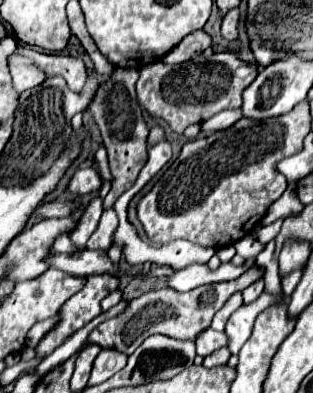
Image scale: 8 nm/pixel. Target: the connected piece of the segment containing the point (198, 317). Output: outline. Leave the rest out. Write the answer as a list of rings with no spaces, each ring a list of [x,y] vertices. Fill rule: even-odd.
[[[251,266],[247,272],[243,272],[239,278],[229,280],[229,282],[217,282],[217,284],[205,284],[189,292],[177,292],[173,288],[161,288],[147,292],[135,300],[131,300],[129,308],[121,312],[119,316],[101,322],[91,334],[87,342],[99,344],[103,348],[117,348],[125,354],[131,354],[139,342],[147,334],[173,334],[175,338],[197,338],[197,334],[205,328],[209,328],[211,318],[215,312],[227,302],[227,298],[239,290],[245,290],[251,282],[255,282],[261,274],[265,274],[263,266]]]

